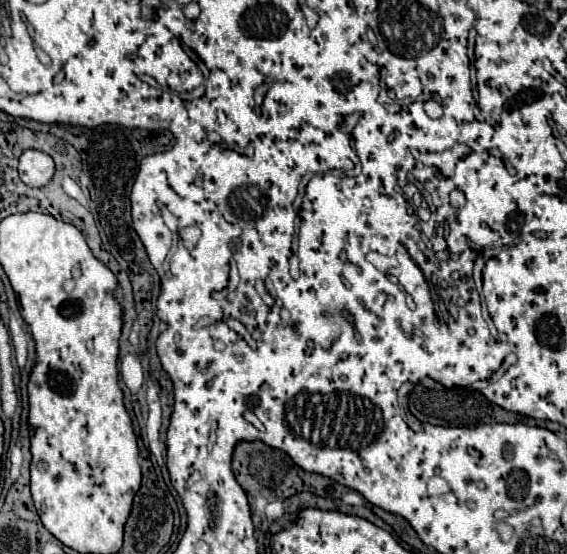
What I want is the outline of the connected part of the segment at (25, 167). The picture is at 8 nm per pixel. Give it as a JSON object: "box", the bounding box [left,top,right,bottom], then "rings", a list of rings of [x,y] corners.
{"box":[18,149,54,187],"rings":[[[26,149],[18,163],[20,179],[30,187],[44,187],[54,175],[54,161],[50,155],[38,149]]]}

